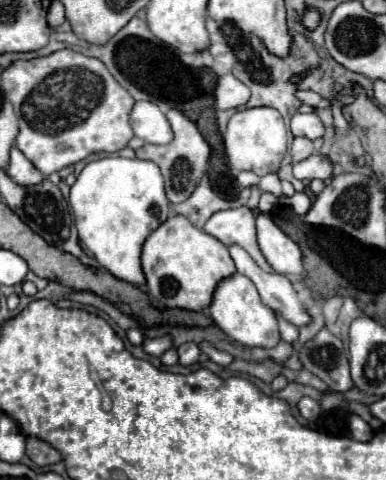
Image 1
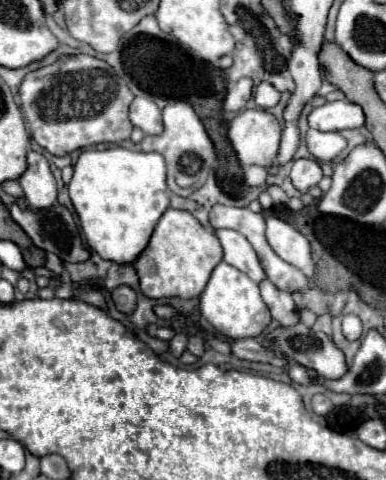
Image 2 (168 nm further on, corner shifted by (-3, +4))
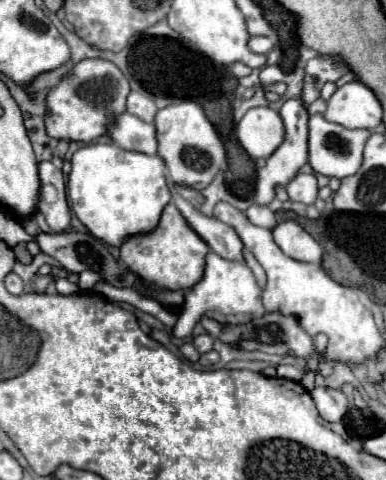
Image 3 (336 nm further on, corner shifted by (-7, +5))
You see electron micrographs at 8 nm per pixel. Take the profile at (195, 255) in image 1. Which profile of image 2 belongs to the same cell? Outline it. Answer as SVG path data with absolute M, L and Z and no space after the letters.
M167 209L159 219L147 249L135 259L133 267L137 271L139 289L151 299L163 297L183 297L195 299L207 285L211 269L223 259L223 249L217 237L205 229L191 213L179 209Z

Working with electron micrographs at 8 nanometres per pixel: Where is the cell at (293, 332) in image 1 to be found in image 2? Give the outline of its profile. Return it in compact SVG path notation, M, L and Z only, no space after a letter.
M267 279L259 281L259 289L261 289L261 297L265 301L265 305L271 311L271 317L275 321L279 321L281 325L289 327L295 325L299 321L299 311L297 305L293 301L293 297L285 291L279 291L275 285L271 285Z

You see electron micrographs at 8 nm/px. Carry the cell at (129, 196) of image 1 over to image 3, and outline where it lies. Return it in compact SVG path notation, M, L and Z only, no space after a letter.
M89 144L89 146L81 146L73 154L73 160L71 160L73 170L69 174L67 194L71 200L73 212L95 238L107 242L109 246L121 248L121 244L129 236L149 234L157 228L161 212L171 200L171 192L167 186L167 170L165 170L163 158L157 154L156 149L155 152L131 152L115 144Z

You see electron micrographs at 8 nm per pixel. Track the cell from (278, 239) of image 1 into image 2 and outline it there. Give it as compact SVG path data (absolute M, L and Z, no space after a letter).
M267 217L267 241L271 249L287 263L303 269L307 273L313 271L313 259L309 241L301 235L293 225L279 217Z

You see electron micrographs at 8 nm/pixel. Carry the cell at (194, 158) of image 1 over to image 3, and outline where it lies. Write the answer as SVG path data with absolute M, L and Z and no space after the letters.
M195 102L191 104L171 104L157 112L155 116L157 128L157 154L165 160L169 178L179 186L189 188L205 188L215 174L225 164L223 142L219 140L213 124L207 120L203 108Z

